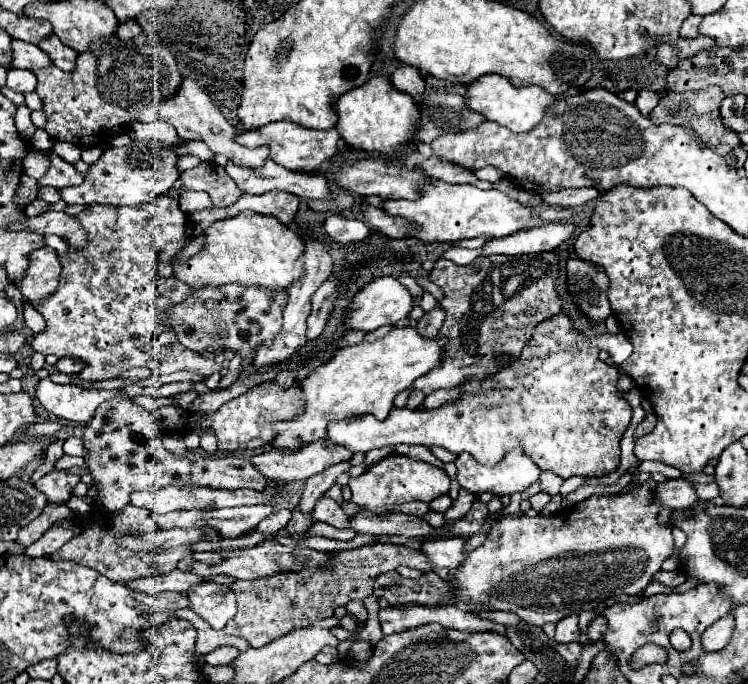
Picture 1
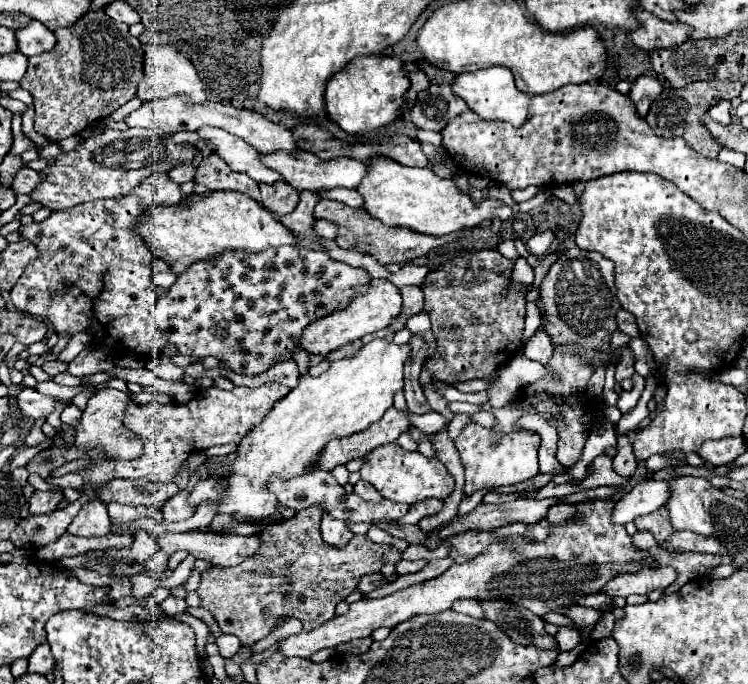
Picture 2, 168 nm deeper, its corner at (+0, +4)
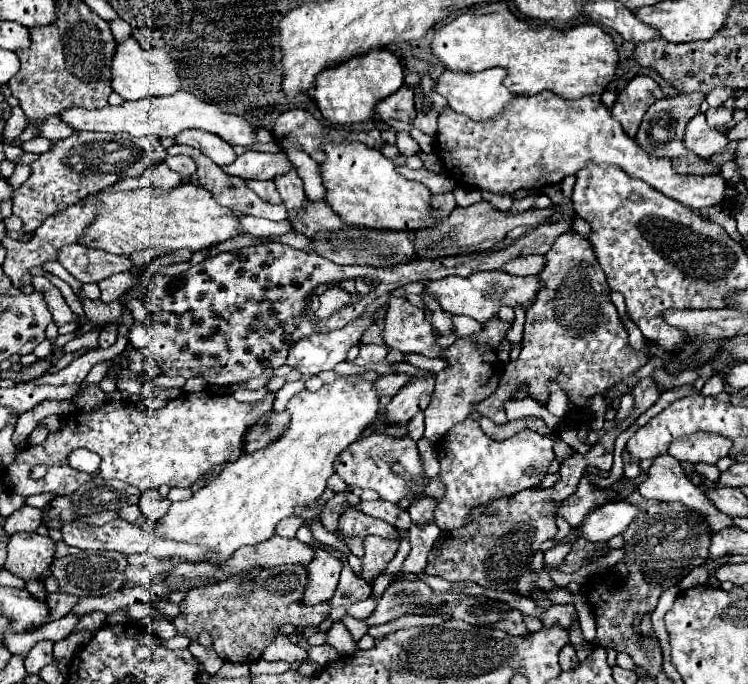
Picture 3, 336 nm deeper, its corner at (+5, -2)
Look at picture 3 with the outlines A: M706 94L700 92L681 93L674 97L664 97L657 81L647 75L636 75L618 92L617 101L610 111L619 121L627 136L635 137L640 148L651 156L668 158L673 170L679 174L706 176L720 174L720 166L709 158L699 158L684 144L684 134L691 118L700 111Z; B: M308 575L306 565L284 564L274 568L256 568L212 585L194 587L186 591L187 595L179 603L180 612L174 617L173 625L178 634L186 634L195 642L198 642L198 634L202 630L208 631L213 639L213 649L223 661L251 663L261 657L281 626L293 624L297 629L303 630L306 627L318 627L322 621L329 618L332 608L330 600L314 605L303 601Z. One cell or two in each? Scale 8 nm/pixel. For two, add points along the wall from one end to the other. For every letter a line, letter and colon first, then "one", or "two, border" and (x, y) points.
A: two, border (664, 97), (655, 100), (646, 109), (635, 136)
B: one

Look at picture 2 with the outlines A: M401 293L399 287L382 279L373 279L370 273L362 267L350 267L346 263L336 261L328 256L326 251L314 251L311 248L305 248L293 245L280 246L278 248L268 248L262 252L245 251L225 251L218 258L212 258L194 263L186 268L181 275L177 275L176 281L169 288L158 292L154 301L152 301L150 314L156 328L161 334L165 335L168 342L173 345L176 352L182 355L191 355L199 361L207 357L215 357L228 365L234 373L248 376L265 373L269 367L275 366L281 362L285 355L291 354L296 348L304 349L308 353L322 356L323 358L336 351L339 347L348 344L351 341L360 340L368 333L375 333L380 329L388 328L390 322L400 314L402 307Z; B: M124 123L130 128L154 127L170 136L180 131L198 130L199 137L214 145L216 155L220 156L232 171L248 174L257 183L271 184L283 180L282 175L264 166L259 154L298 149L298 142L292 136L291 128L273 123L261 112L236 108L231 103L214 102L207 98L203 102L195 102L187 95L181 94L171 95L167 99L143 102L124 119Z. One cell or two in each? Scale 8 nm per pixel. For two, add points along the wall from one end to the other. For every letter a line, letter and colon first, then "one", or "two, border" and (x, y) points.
A: two, border (373, 279), (367, 290), (345, 308), (312, 321), (301, 333), (298, 346)
B: two, border (197, 129), (204, 125), (216, 126), (241, 138), (259, 153)

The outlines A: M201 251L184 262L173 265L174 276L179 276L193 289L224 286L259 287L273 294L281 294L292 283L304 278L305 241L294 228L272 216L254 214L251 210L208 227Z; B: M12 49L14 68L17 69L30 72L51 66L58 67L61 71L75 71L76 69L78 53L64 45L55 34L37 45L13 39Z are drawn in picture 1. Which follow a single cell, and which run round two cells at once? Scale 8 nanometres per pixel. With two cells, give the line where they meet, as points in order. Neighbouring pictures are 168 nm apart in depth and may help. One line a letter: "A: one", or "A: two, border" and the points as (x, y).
A: one
B: two, border (36, 45), (47, 55), (53, 65)

